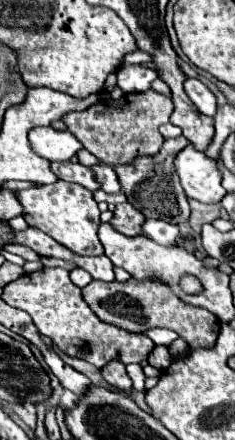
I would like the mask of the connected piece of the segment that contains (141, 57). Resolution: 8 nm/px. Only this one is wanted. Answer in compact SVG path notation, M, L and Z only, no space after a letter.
M137 49L128 54L128 57L124 57L122 64L145 64L147 62L152 62L152 57L148 53Z

